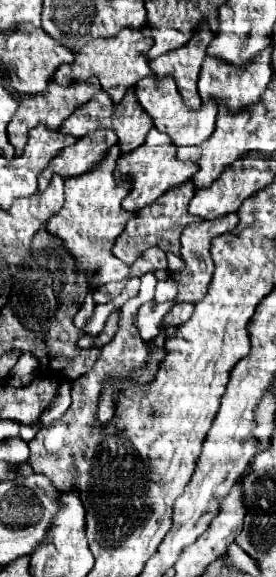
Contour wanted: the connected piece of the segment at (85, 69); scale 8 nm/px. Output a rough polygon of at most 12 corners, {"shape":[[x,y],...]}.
{"shape":[[142,32],[98,38],[56,70],[54,80],[100,78],[118,102],[150,70]]}

